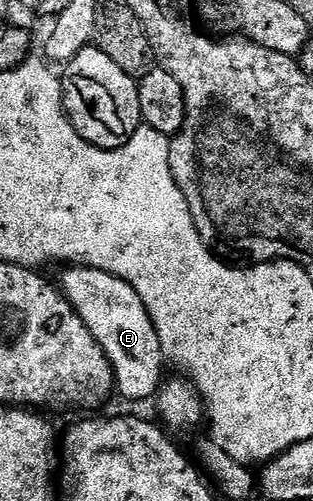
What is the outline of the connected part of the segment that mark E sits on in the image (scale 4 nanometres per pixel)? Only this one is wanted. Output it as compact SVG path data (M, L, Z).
M76 265L63 268L61 272L62 294L66 296L68 303L76 311L76 315L80 315L84 327L92 331L96 343L100 343L104 355L110 360L110 365L114 369L117 396L127 397L130 401L146 401L149 397L151 400L162 387L164 358L160 347L160 335L156 335L156 327L152 319L144 303L140 303L140 295L136 295L136 291L132 291L132 287L124 283L124 279L116 279L116 275L108 275L108 271L96 271L83 265Z

